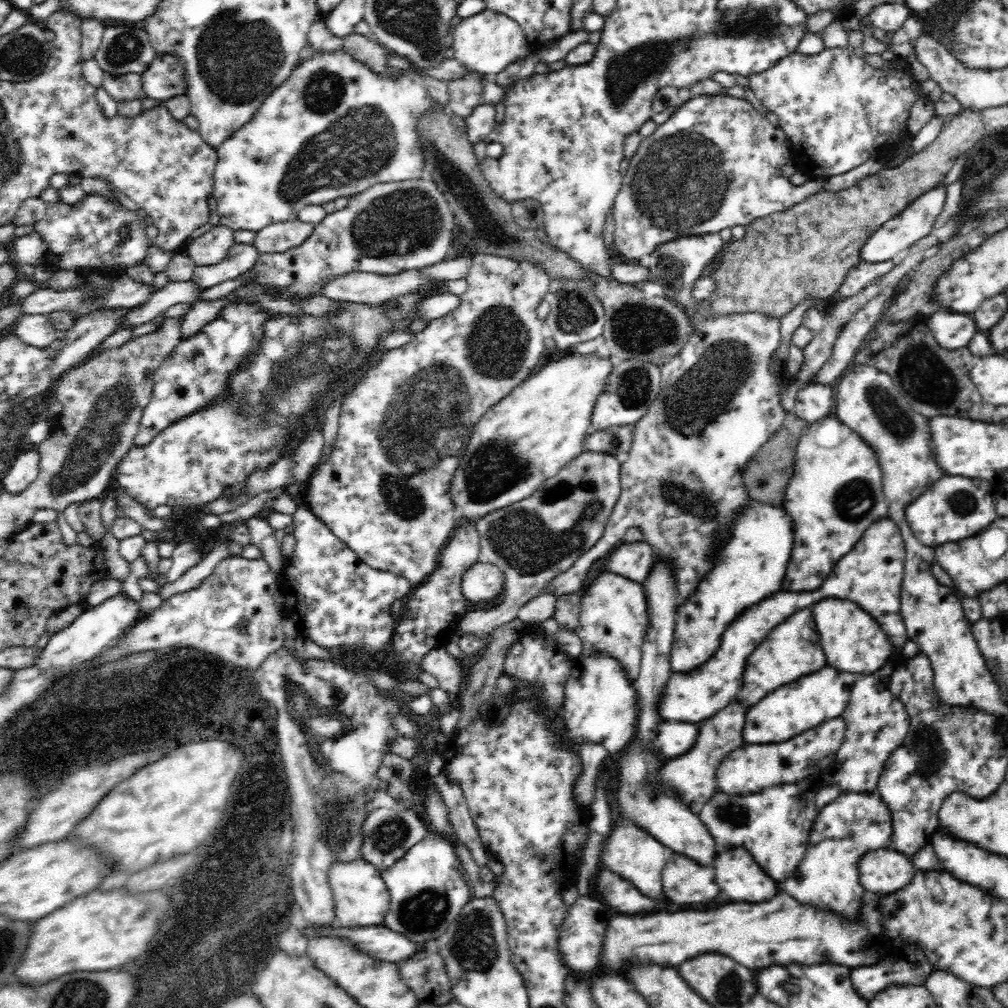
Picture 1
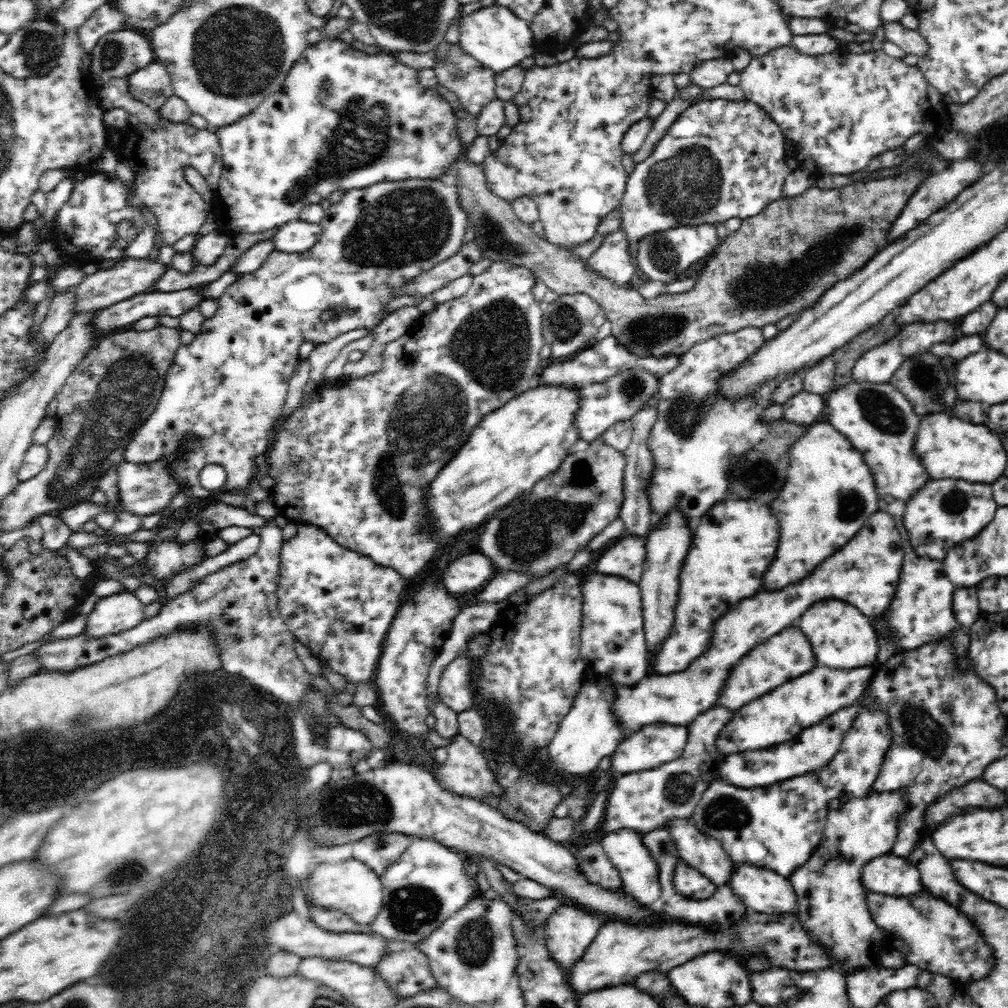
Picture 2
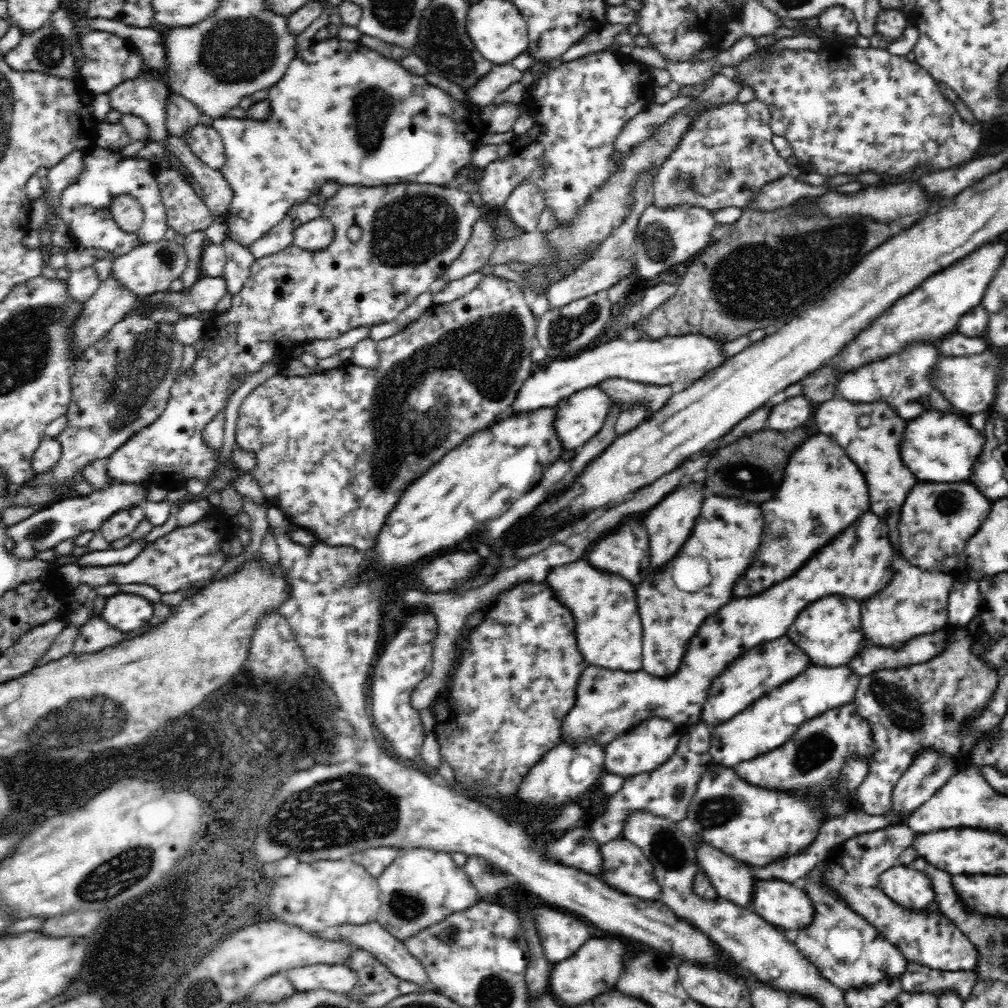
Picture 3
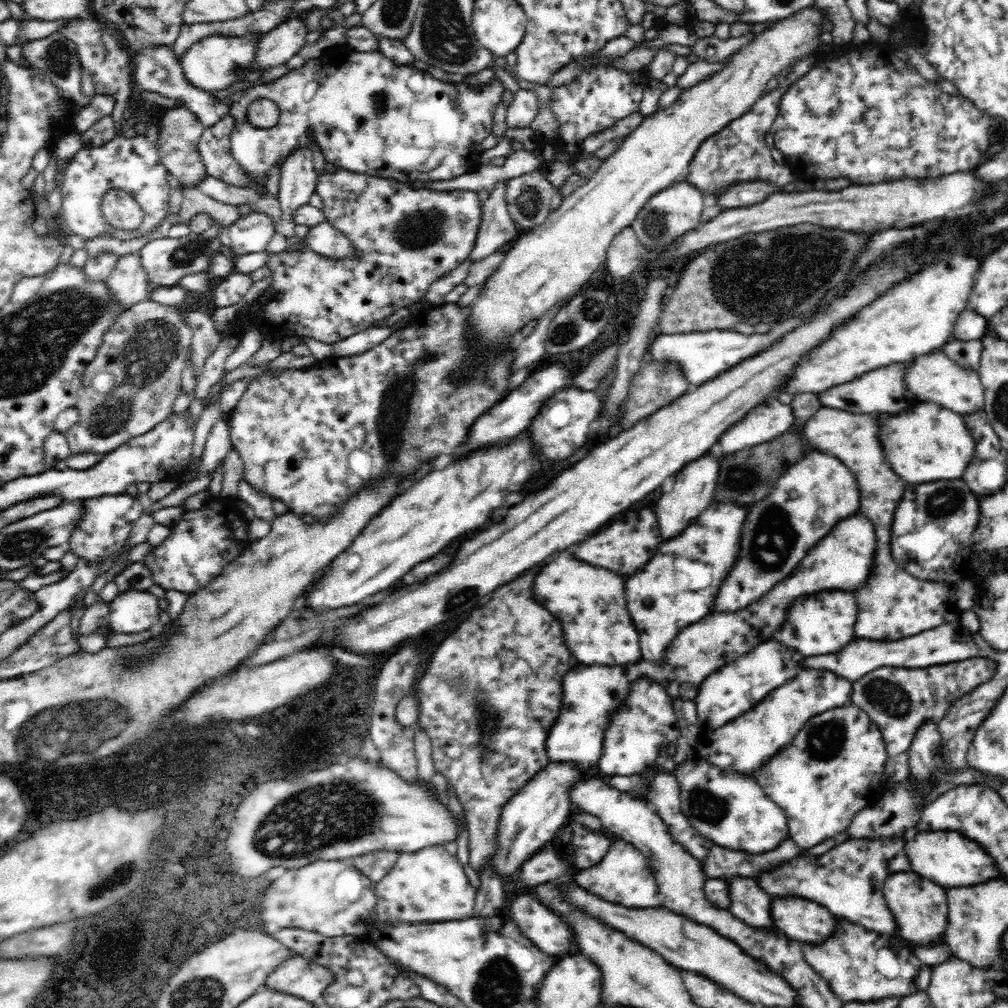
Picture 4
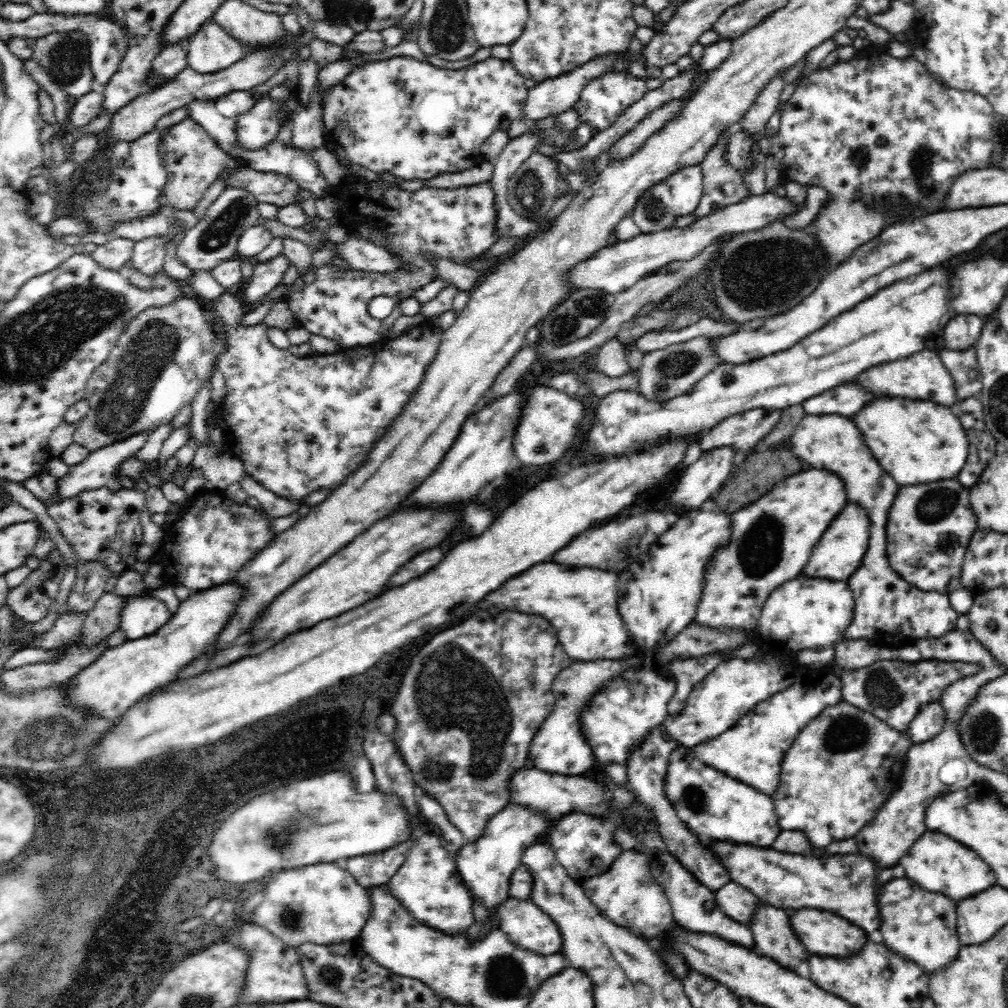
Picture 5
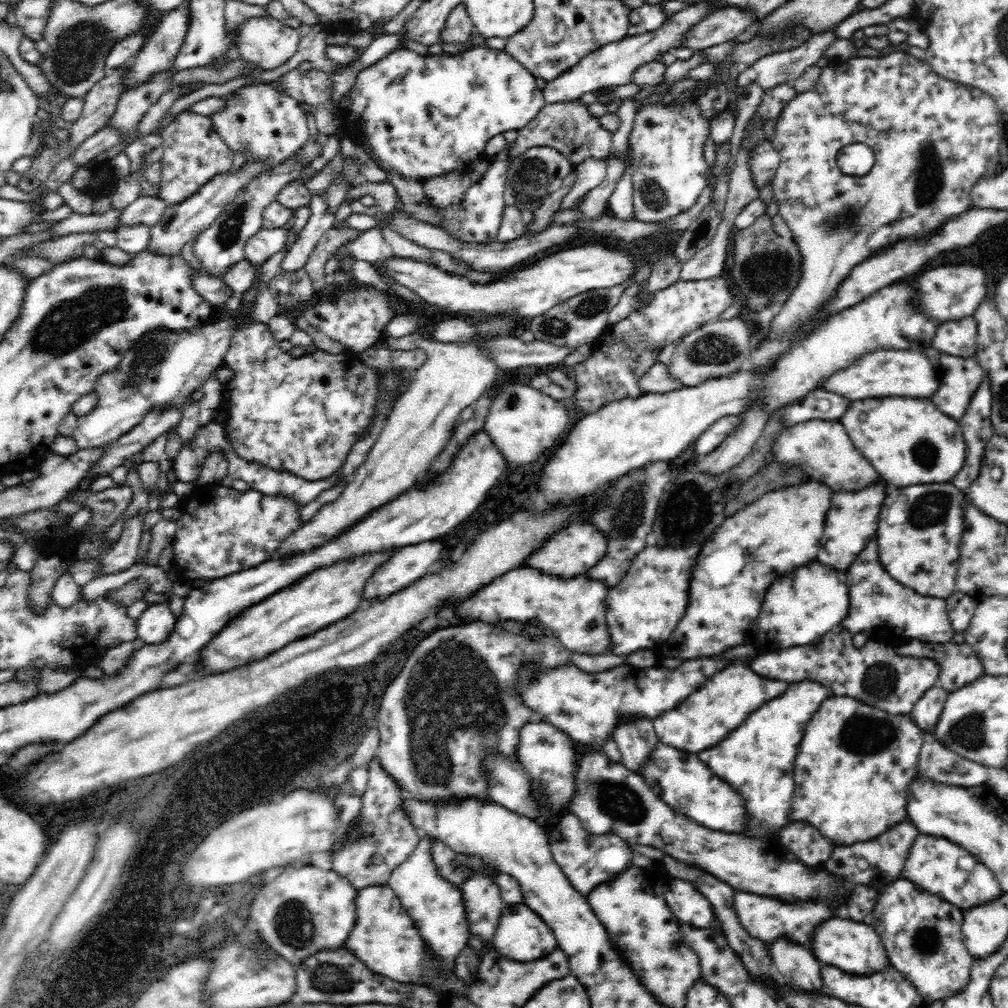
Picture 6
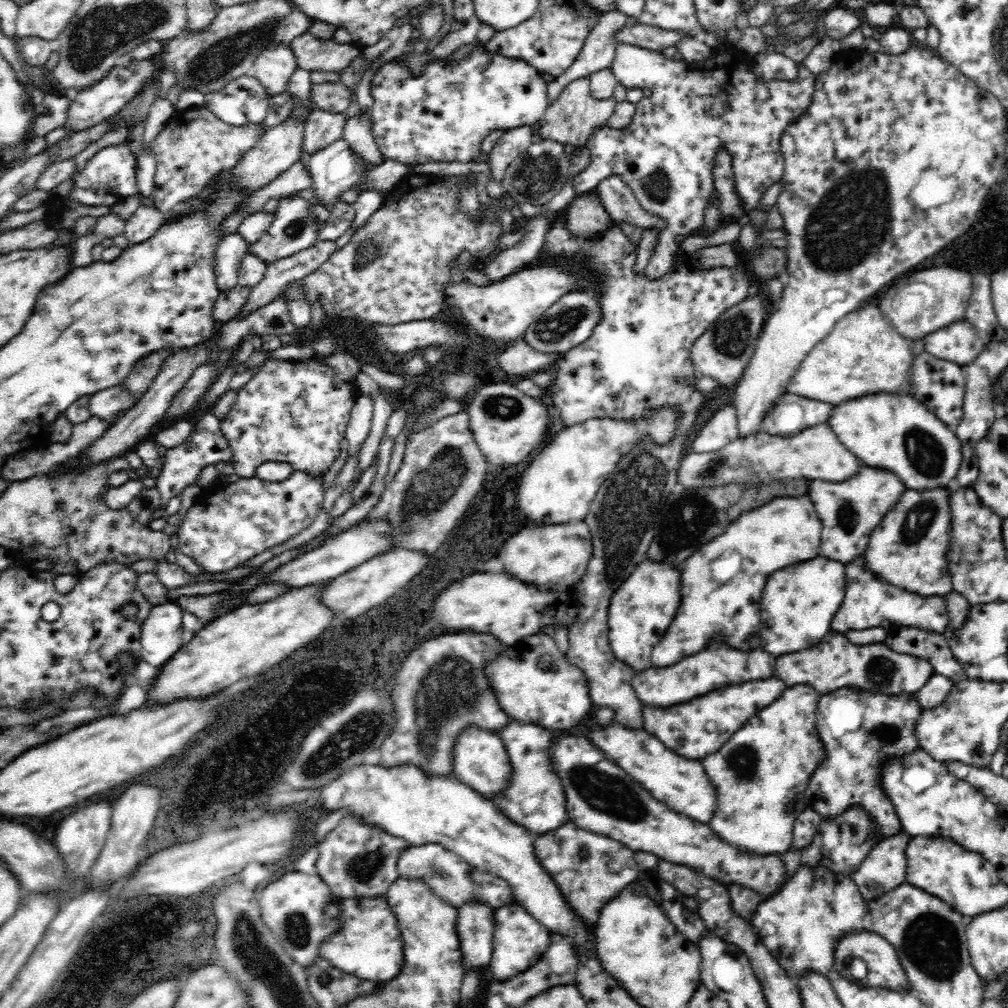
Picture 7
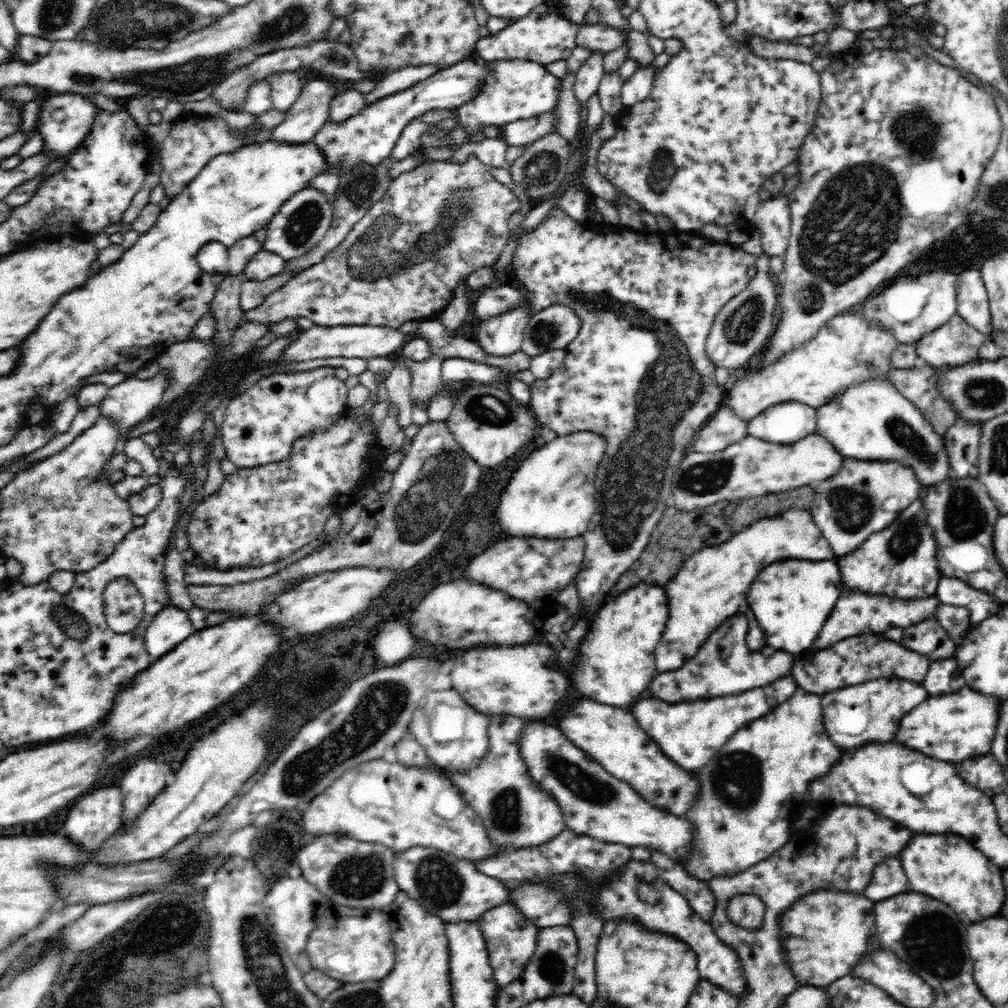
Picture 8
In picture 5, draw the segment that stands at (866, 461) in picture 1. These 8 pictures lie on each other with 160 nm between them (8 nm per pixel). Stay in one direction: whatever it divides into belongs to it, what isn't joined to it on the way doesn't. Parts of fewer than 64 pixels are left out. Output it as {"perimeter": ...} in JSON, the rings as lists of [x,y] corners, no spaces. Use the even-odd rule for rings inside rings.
{"perimeter":[[[808,468],[802,474],[796,473],[786,477],[782,484],[774,485],[772,490],[761,496],[754,504],[734,512],[730,516],[732,524],[728,538],[730,542],[718,548],[718,552],[712,556],[712,562],[704,572],[701,602],[698,603],[697,615],[694,616],[693,622],[698,625],[709,625],[715,629],[756,630],[762,607],[770,592],[802,572],[802,568],[808,564],[812,548],[818,544],[820,536],[824,534],[832,520],[842,512],[846,502],[848,498],[844,492],[844,482],[836,474],[828,472],[828,469]]]}

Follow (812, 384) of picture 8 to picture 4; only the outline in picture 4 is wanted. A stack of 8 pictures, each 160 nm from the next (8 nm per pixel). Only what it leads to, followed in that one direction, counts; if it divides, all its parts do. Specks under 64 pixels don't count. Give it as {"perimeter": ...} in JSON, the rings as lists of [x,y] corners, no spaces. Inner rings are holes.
{"perimeter":[[[946,354],[918,356],[914,362],[910,362],[910,366],[904,372],[907,390],[914,396],[918,396],[920,400],[930,400],[943,408],[952,410],[952,412],[965,414],[983,409],[985,389],[981,384],[977,370],[966,369],[950,358]]]}

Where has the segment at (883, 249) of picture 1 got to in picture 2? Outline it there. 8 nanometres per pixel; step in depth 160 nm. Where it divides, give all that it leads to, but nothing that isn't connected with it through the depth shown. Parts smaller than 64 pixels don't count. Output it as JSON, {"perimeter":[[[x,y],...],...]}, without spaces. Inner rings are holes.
{"perimeter":[[[960,159],[960,162],[955,162],[954,160],[950,162],[944,170],[934,172],[929,179],[924,180],[921,186],[917,188],[917,192],[914,192],[914,195],[909,198],[909,202],[902,208],[898,220],[893,222],[889,236],[882,245],[888,242],[894,242],[894,240],[900,238],[902,234],[906,234],[908,230],[916,228],[920,222],[924,222],[926,218],[930,217],[930,214],[934,214],[934,212],[938,212],[940,208],[944,208],[948,202],[952,202],[954,198],[958,197],[966,187],[976,182],[976,180],[984,174],[983,170],[984,164],[980,164],[980,162]]]}

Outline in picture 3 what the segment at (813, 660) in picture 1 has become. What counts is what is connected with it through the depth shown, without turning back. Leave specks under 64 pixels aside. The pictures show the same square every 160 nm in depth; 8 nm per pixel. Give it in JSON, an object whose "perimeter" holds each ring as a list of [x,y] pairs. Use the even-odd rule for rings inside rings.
{"perimeter":[[[788,636],[751,648],[725,668],[726,672],[721,672],[722,676],[718,676],[718,680],[713,680],[714,684],[710,684],[710,700],[706,700],[700,720],[710,726],[724,724],[726,720],[734,718],[738,712],[746,710],[752,702],[784,684],[786,680],[796,678],[810,667],[810,662],[811,659],[796,644],[792,644]]]}

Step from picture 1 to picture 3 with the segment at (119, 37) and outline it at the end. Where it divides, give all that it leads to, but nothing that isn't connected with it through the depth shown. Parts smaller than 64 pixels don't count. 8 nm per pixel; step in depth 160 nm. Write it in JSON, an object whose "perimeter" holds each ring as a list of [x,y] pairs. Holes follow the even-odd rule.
{"perimeter":[[[86,31],[81,37],[81,48],[84,63],[77,71],[82,75],[82,80],[85,80],[87,90],[94,96],[109,93],[115,86],[135,79],[144,72],[142,58],[134,46],[108,32]]]}

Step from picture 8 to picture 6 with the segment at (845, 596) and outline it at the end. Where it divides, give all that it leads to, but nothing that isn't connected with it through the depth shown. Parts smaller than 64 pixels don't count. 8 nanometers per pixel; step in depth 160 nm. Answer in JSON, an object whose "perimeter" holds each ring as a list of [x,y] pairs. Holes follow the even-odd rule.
{"perimeter":[[[875,536],[858,558],[846,568],[845,573],[850,600],[848,614],[841,624],[846,631],[852,634],[867,632],[870,642],[883,644],[900,636],[928,643],[945,643],[954,636],[945,599],[918,594],[914,589],[894,580],[878,560]]]}

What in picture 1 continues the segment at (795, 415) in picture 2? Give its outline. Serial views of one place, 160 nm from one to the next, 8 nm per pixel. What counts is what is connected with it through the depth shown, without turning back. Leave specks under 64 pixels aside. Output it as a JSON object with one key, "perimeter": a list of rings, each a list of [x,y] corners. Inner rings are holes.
{"perimeter":[[[812,384],[800,389],[795,401],[794,414],[814,423],[827,418],[835,411],[836,385]]]}

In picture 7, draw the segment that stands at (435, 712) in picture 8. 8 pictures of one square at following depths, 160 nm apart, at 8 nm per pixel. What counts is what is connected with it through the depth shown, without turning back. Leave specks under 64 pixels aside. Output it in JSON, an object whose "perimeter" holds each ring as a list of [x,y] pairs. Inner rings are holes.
{"perimeter":[[[468,724],[452,744],[452,774],[460,782],[477,790],[487,799],[500,794],[510,784],[510,761],[502,739],[491,730]]]}

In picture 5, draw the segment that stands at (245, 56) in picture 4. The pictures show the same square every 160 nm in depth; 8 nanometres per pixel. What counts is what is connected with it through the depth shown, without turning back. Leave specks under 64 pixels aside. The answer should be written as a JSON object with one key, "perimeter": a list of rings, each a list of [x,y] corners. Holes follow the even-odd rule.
{"perimeter":[[[213,18],[201,24],[199,30],[187,40],[188,67],[200,74],[224,70],[242,59],[246,48],[230,37]]]}

